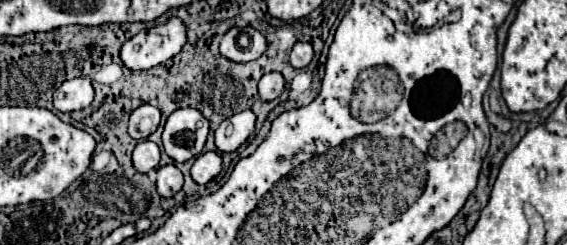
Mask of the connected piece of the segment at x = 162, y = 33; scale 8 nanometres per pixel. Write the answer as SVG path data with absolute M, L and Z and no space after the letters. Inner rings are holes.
M171 17L131 37L121 47L121 59L133 71L151 69L177 55L183 49L185 41L187 41L185 23L179 17Z

